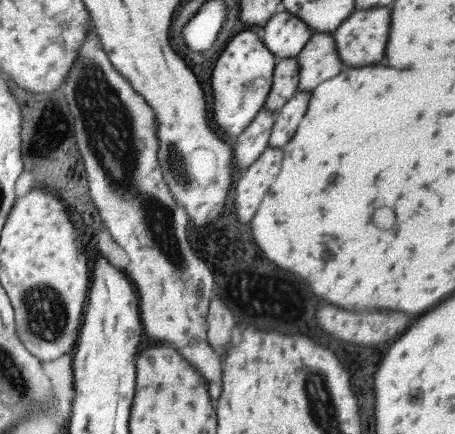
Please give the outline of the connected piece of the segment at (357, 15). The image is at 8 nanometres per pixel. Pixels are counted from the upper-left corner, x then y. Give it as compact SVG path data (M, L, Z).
M385 6L379 8L354 10L341 24L331 33L337 56L343 65L362 67L367 64L375 64L381 60L385 42L389 32L389 10Z

